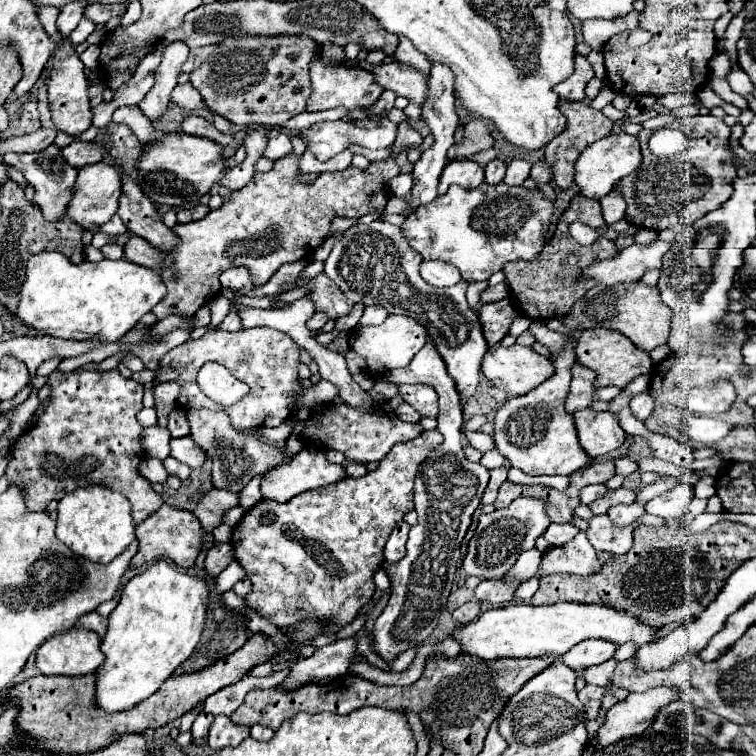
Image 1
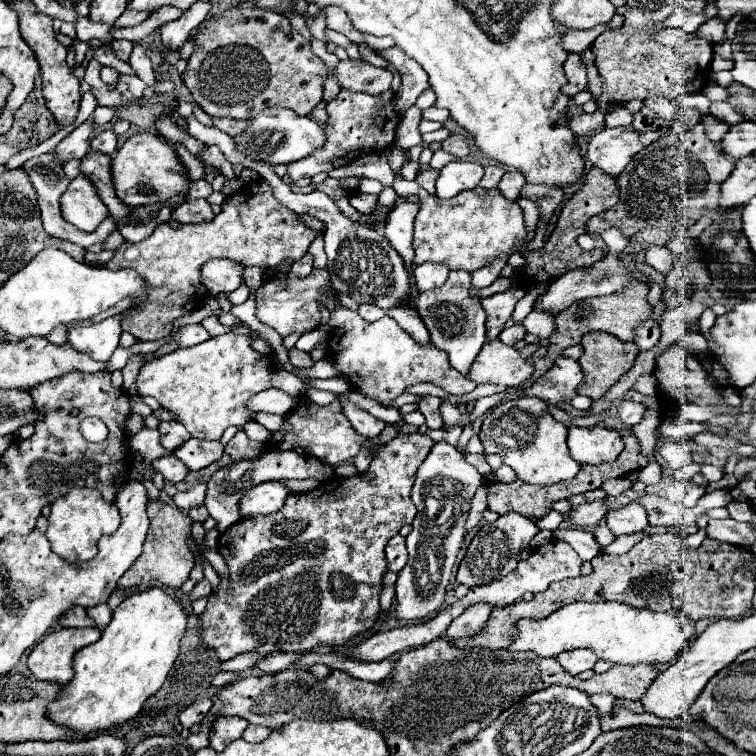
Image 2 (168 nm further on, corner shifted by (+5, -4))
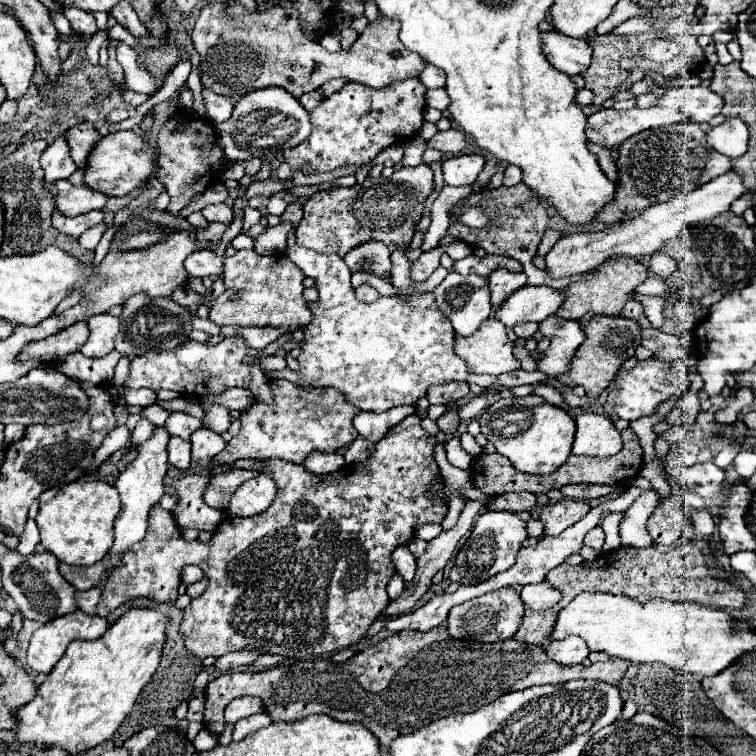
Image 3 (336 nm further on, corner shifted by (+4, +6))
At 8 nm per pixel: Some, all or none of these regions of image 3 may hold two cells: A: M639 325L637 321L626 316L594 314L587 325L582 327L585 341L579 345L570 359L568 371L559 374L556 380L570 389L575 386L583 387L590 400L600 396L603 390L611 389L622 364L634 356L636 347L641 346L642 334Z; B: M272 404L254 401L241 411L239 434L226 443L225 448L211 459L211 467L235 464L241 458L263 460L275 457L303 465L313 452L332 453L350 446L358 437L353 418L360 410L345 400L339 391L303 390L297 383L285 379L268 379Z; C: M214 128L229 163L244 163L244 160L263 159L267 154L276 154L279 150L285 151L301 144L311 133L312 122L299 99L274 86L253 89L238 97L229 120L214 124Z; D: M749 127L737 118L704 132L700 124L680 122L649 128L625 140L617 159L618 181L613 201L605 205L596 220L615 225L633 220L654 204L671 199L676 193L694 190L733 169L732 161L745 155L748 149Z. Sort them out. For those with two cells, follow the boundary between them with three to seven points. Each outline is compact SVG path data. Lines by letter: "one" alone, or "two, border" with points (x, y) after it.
A: one
B: one
C: one
D: two, border (706, 133), (705, 140), (715, 150), (732, 160)

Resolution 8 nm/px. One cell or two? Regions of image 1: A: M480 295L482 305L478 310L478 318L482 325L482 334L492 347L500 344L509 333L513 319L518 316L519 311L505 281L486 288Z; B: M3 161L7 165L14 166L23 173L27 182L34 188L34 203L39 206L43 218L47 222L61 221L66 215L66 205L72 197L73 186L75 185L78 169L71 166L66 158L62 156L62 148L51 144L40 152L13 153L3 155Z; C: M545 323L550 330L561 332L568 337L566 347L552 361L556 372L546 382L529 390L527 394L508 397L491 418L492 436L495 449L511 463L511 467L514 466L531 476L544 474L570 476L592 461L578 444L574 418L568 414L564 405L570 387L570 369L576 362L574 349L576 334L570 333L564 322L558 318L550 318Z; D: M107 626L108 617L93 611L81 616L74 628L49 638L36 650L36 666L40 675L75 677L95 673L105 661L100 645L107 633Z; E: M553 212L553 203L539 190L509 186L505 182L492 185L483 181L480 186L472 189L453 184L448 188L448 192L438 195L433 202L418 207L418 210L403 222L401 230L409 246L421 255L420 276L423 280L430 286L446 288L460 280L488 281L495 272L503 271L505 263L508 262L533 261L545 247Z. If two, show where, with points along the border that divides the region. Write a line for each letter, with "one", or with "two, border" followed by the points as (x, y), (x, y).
A: two, border (509, 295), (495, 300), (482, 304)
B: one
C: one
D: two, border (77, 625), (93, 630), (102, 638)
E: two, border (422, 261), (429, 259), (448, 261), (460, 273), (462, 279)

